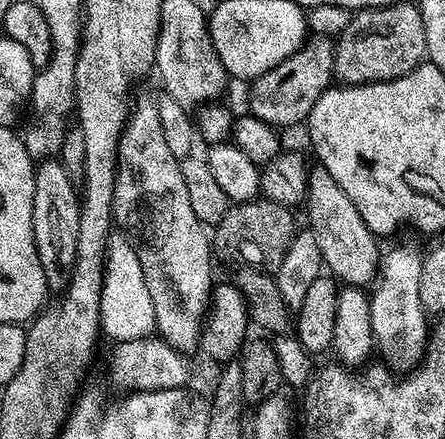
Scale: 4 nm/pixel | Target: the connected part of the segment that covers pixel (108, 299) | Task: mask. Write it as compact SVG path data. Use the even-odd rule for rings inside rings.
M121 234L109 235L108 245L102 259L102 291L100 292L100 330L103 335L114 338L115 343L131 342L137 338L149 338L155 333L152 296L144 285L140 262L136 252Z

